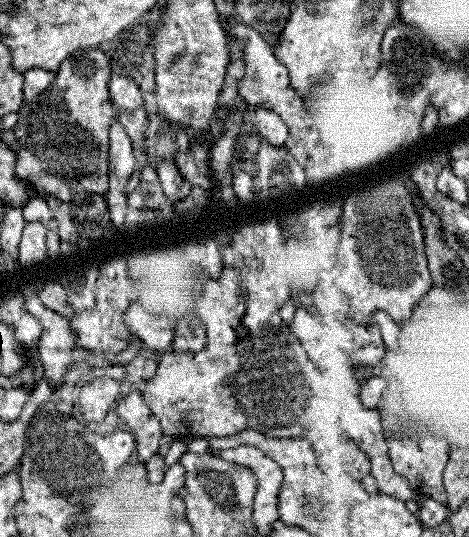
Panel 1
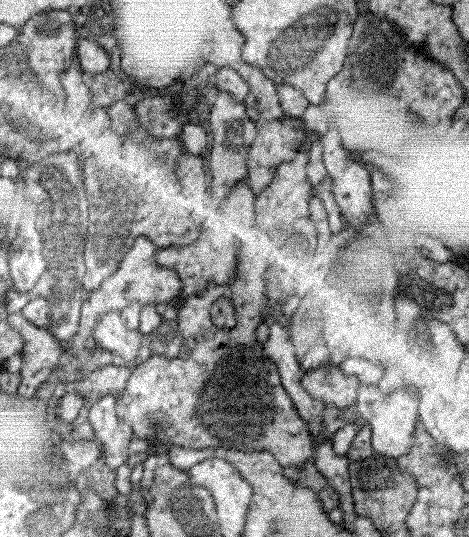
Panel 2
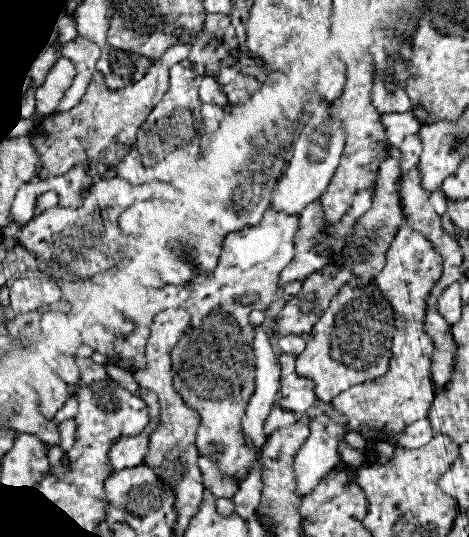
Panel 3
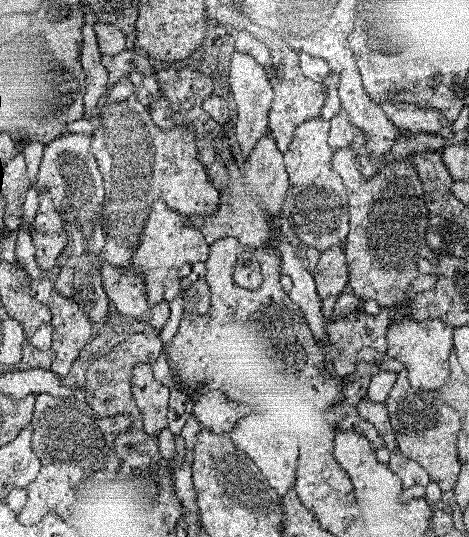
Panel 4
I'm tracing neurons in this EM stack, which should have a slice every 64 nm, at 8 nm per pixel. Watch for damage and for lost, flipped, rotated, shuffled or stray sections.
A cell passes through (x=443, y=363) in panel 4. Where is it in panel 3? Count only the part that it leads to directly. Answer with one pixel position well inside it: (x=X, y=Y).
(x=319, y=456)

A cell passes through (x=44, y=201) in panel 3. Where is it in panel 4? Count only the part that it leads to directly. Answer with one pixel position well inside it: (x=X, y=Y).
(x=64, y=285)

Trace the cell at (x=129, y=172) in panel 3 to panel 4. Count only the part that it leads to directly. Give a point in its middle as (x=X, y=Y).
(x=141, y=164)

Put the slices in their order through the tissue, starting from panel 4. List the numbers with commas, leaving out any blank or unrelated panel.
4, 2, 1, 3

